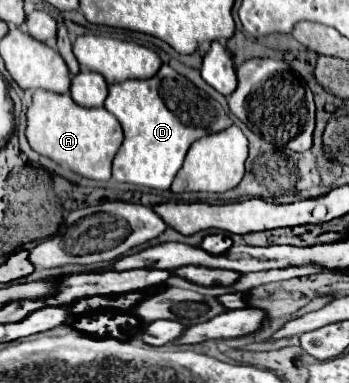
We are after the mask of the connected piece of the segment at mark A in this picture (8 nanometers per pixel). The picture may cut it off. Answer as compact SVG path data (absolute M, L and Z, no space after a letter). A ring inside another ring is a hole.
M35 91L33 103L27 111L27 139L33 151L57 163L65 163L71 171L87 179L109 181L111 161L123 143L123 129L105 107L85 109L77 105L69 95Z

